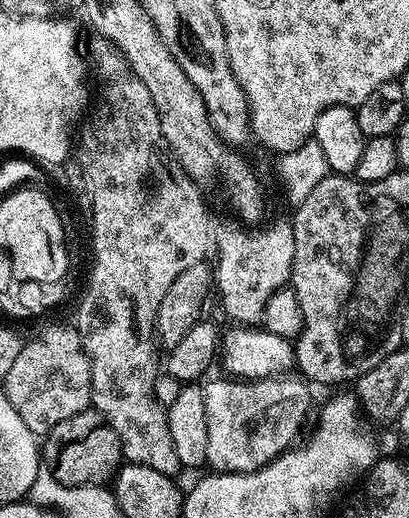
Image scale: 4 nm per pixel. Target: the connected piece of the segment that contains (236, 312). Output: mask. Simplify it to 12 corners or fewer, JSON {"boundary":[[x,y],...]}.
{"boundary":[[295,235],[218,239],[217,298],[255,328],[291,280]]}

